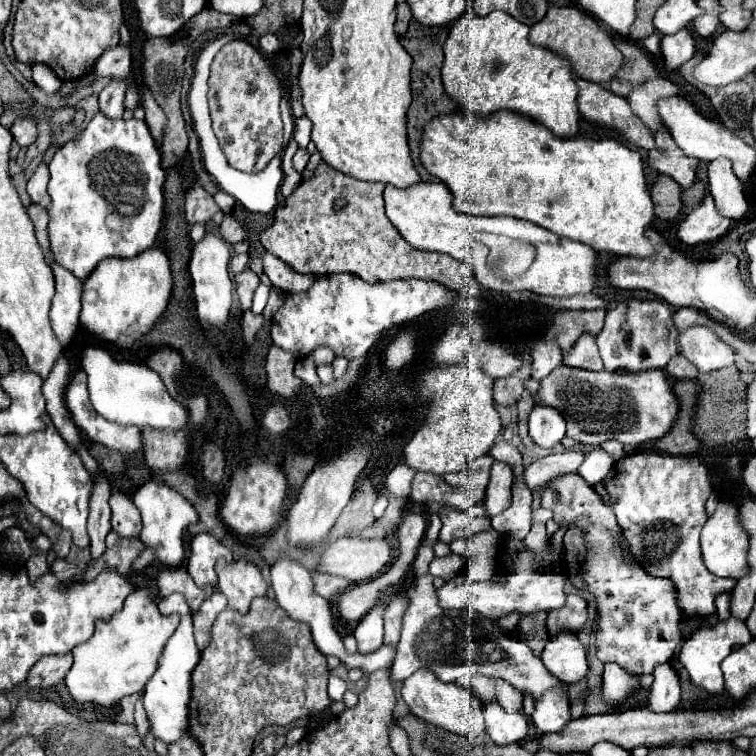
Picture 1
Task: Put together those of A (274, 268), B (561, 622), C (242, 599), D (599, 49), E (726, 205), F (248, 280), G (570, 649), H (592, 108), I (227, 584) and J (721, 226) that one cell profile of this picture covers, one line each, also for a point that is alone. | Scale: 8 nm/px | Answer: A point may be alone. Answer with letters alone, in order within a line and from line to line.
A
B
C I
D
E
F
G
H
J

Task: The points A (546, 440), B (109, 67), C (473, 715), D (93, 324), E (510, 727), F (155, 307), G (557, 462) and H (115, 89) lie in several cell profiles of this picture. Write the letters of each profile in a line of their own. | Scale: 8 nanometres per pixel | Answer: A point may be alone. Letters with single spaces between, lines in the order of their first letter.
A
B
C
D F
E
G
H

